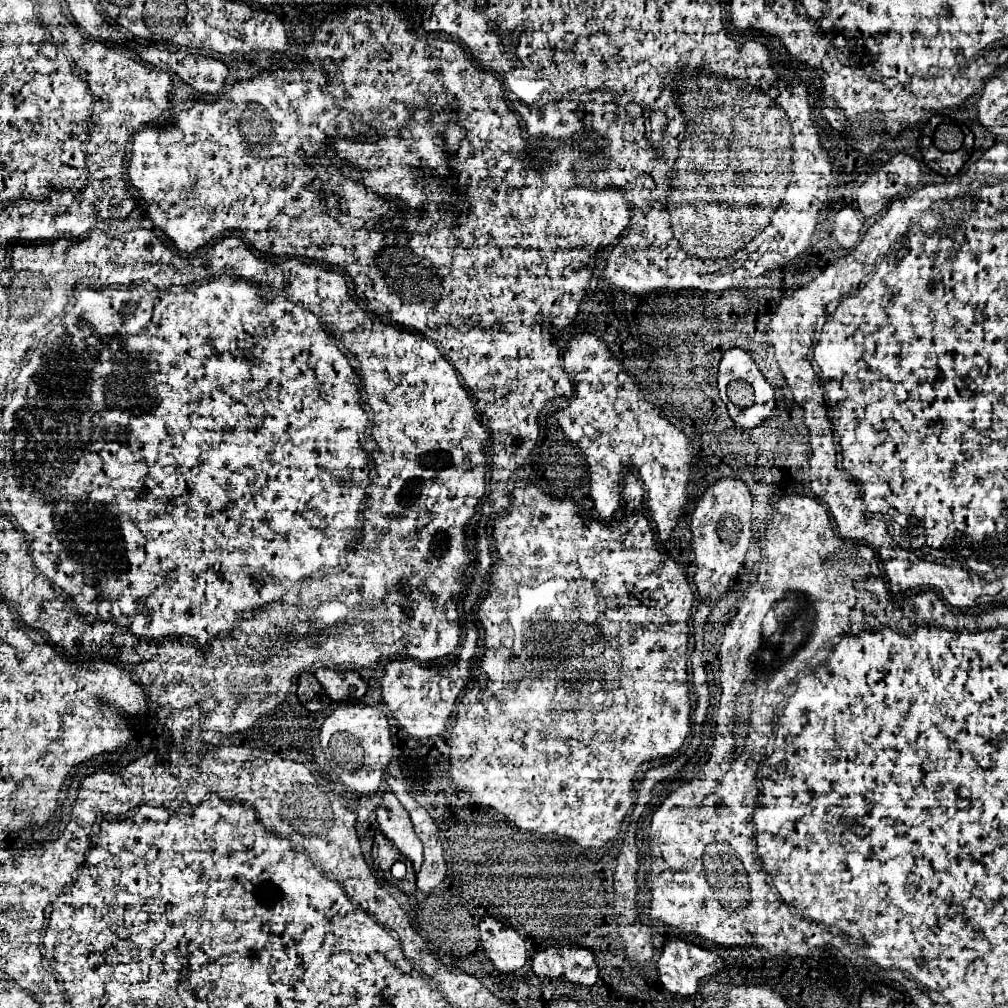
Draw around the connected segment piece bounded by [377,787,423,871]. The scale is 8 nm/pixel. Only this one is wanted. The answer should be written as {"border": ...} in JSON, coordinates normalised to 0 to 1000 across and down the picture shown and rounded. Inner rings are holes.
{"border":[[[386,781],[382,783],[378,799],[374,801],[374,816],[378,826],[400,846],[400,850],[408,852],[410,862],[416,864],[420,854],[420,838],[410,824],[410,816],[404,805]]]}

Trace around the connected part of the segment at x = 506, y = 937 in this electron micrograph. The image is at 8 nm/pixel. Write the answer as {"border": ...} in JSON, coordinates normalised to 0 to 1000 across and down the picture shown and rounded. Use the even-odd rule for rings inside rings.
{"border":[[[497,918],[495,924],[497,924],[495,930],[489,930],[489,922],[485,922],[485,928],[477,926],[479,939],[483,941],[483,949],[499,965],[517,961],[523,953],[523,943],[521,943],[519,932],[507,920]]]}

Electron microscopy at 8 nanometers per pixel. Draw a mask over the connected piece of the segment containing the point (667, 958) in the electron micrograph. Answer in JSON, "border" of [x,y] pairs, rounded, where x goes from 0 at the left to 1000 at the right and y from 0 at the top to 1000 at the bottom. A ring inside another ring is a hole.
{"border":[[[676,932],[664,934],[652,953],[656,975],[672,987],[689,987],[693,971],[713,965],[717,957],[709,945]]]}

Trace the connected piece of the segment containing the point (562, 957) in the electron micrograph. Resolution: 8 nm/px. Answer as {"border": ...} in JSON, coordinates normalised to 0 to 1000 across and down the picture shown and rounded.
{"border":[[[547,938],[529,947],[529,963],[537,971],[557,971],[576,979],[592,973],[592,957],[588,945],[570,938]]]}

